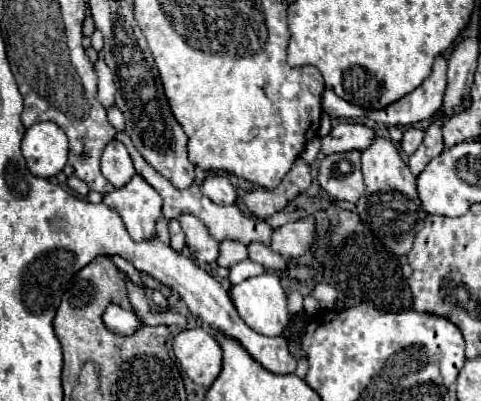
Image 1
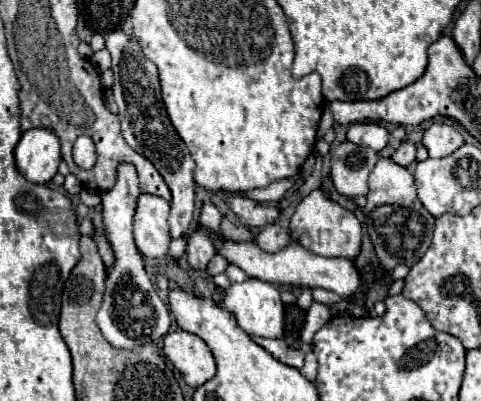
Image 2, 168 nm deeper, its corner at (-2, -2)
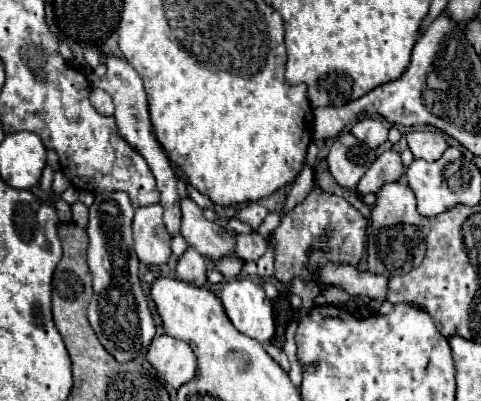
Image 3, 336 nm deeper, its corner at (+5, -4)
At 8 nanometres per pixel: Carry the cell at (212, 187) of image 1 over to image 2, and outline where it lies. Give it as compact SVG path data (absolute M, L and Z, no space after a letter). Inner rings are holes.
M228 194L226 204L228 204L228 208L234 210L234 214L236 214L236 216L242 220L242 224L246 224L246 226L270 224L270 222L278 220L278 216L280 216L278 208L260 206L258 202L246 198L244 194Z

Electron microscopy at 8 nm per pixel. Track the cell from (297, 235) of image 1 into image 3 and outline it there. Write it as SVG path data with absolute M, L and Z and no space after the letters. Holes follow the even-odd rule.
M257 232L251 234L237 234L237 256L245 262L259 260L267 250L267 238Z

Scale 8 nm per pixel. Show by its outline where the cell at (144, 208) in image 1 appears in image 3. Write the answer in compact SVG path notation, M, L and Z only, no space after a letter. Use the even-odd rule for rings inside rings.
M161 204L135 210L133 240L137 258L147 266L161 266L171 256L171 234L163 224Z

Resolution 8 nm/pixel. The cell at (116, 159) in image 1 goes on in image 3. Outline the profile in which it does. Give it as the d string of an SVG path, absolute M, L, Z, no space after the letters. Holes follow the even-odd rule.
M125 192L101 194L89 206L89 248L87 264L93 276L93 300L89 304L89 324L103 348L117 360L129 362L143 356L155 336L155 324L137 274L137 254L133 250L133 206Z

